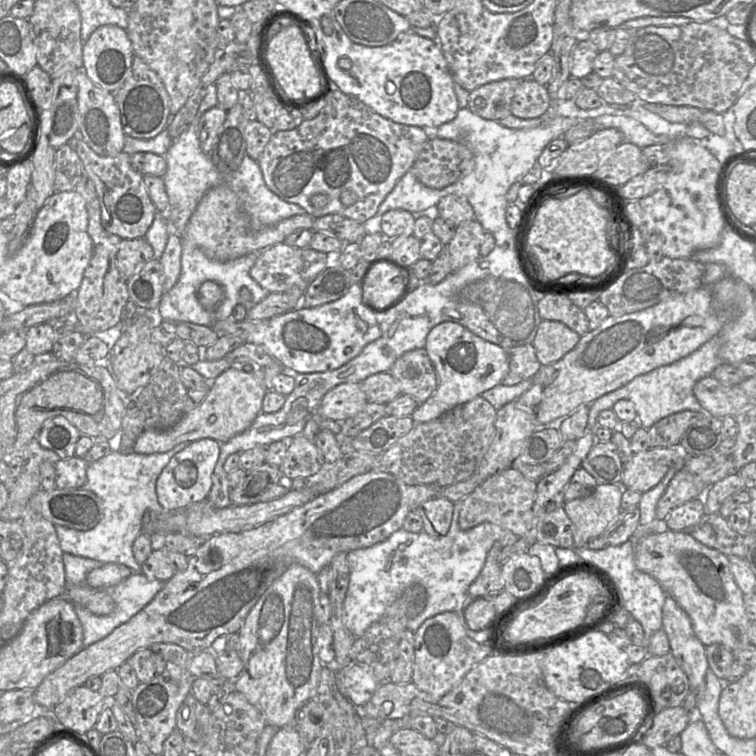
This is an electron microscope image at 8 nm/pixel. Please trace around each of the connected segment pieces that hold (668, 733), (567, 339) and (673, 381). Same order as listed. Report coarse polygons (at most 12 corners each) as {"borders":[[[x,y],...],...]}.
{"borders":[[[682,706],[656,711],[639,743],[649,749],[680,735],[693,714]],[[542,320],[533,340],[542,366],[575,348],[580,335]],[[718,335],[690,355],[590,404],[603,410],[630,400],[641,427],[685,410],[706,413],[695,383],[721,364]]]}

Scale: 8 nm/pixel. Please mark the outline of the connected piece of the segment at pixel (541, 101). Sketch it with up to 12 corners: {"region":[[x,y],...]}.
{"region":[[532,78],[518,86],[511,114],[541,117],[551,106],[547,87]]}

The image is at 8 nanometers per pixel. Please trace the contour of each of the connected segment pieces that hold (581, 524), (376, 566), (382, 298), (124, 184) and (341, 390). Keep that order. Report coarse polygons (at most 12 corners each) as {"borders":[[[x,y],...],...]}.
{"borders":[[[620,484],[565,502],[573,548],[604,534],[621,512]],[[490,522],[442,538],[401,528],[347,553],[343,614],[356,638],[412,584],[427,603],[407,622],[459,610],[493,544]],[[382,262],[370,269],[364,301],[383,307],[404,291],[405,279]],[[75,150],[94,182],[103,227],[145,238],[158,210],[131,154]],[[358,383],[326,393],[317,414],[343,422],[360,413],[367,396]]]}

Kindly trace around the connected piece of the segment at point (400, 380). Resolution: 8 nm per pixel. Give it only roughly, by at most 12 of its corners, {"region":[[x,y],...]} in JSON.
{"region":[[425,348],[390,371],[402,394],[424,403],[438,386]]}

